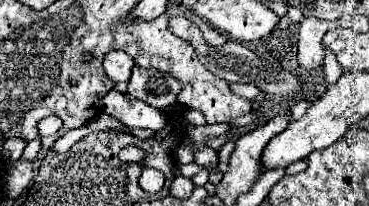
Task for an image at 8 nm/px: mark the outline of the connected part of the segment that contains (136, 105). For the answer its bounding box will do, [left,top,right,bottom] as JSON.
[103,89,165,131]

